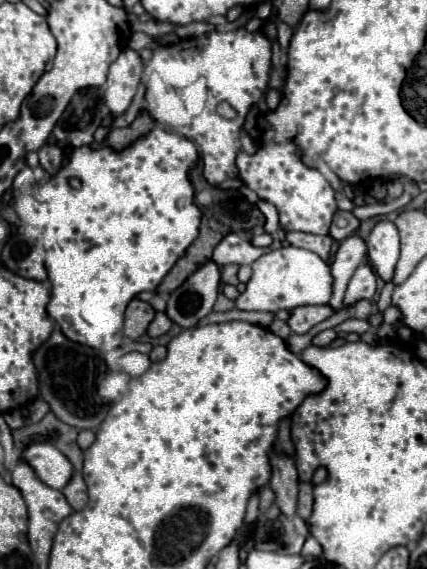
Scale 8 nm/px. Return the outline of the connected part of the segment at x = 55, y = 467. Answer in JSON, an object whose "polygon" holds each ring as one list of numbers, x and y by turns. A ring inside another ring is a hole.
{"polygon":[[33,442,27,450,23,450,23,458,31,464,39,480,51,488,63,490,73,476,71,462,53,444]]}

